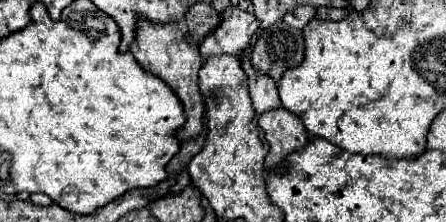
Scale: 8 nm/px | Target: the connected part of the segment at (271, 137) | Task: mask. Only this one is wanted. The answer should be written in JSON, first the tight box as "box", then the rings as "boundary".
{"box":[259,107,309,167],"boundary":[[[279,107],[275,111],[265,111],[263,115],[259,115],[259,127],[265,133],[265,139],[269,141],[269,153],[265,157],[265,167],[277,167],[277,163],[301,149],[303,145],[307,145],[309,135],[301,123],[299,117],[295,117],[295,113],[287,111],[285,107]]]}

